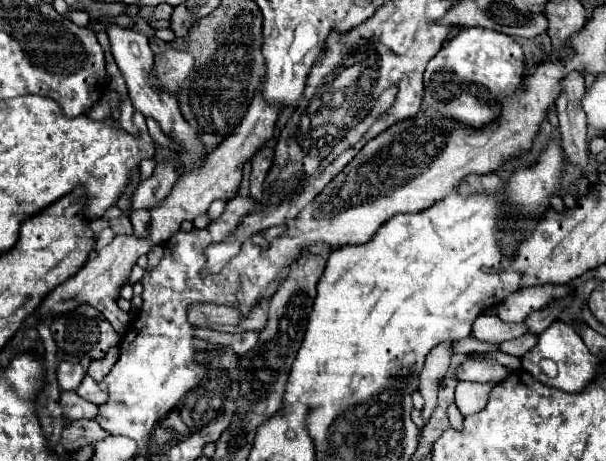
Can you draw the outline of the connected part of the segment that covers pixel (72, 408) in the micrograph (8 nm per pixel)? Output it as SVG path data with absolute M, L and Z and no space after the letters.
M63 392L61 394L61 408L63 414L69 420L81 420L81 418L95 418L99 414L99 406L83 400L77 396L77 392Z

